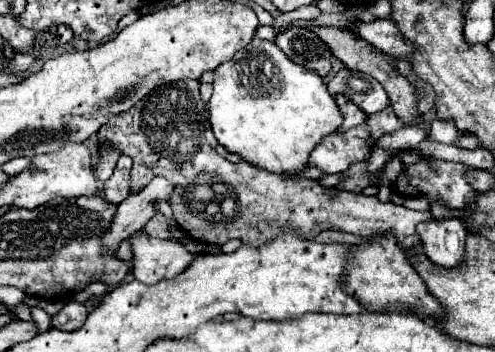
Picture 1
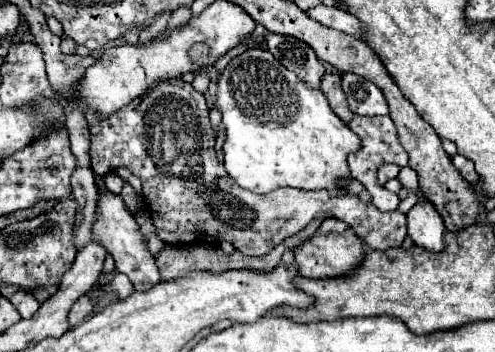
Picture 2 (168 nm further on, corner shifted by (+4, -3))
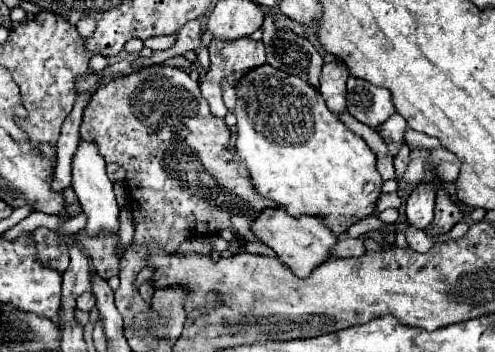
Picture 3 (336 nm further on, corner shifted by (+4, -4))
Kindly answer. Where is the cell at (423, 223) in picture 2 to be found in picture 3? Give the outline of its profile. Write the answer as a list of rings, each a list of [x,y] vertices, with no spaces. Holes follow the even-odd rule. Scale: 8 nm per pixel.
[[[422,183],[418,185],[406,201],[406,219],[416,229],[428,229],[434,221],[434,199],[436,185]]]

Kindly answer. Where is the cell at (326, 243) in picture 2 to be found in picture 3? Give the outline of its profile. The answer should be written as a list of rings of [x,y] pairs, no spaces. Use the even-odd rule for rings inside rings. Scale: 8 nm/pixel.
[[[282,207],[266,209],[266,213],[262,213],[258,217],[258,221],[254,221],[254,233],[270,249],[274,249],[278,259],[282,263],[286,263],[298,277],[308,277],[318,265],[322,265],[326,259],[330,259],[332,257],[330,249],[338,243],[338,235],[334,231],[330,231],[322,223],[320,217],[312,217],[312,215],[292,217]]]

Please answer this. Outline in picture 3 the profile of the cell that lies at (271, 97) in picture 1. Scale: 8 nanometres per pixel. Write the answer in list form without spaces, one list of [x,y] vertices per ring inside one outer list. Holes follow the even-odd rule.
[[[260,65],[244,73],[236,81],[236,159],[248,169],[256,191],[284,207],[290,215],[316,215],[324,217],[326,225],[342,235],[346,227],[370,213],[374,213],[376,199],[380,197],[380,173],[376,171],[376,155],[362,137],[350,131],[324,103],[318,89],[300,77],[288,75],[272,65]]]

